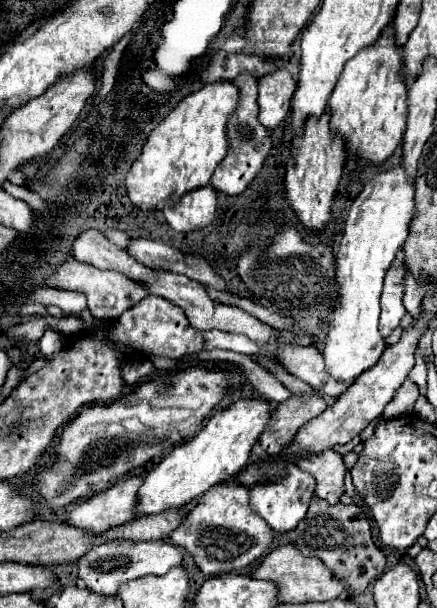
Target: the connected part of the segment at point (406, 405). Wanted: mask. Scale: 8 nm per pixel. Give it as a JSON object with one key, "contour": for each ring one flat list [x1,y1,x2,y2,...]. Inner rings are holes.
{"contour":[[406,378,406,382,396,390,394,400,390,400,386,404,386,408,382,412,382,418,390,420,390,418,396,418,396,416,408,416,408,414,412,414,414,402,416,402,418,396,420,396,418,386,410,378]]}

